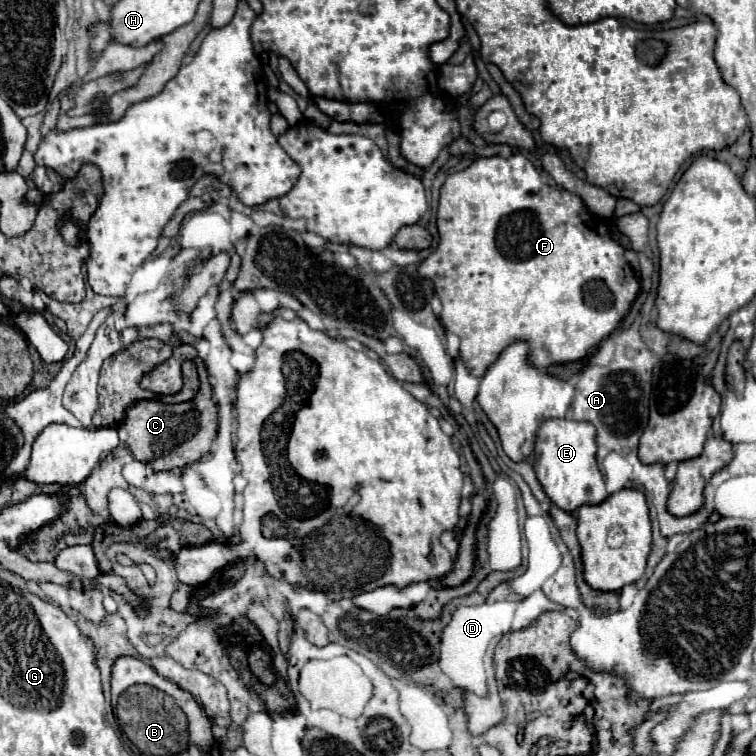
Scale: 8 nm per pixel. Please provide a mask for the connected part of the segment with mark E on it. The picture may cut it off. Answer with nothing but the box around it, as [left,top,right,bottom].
[532,419,608,513]

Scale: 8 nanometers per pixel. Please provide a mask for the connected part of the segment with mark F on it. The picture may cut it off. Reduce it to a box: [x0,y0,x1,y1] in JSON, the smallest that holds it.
[418,153,640,379]

